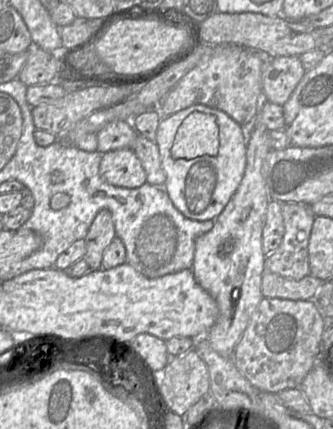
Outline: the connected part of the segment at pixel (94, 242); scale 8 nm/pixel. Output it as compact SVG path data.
M107 209L100 210L84 239L87 246L84 259L90 270L102 269L101 262L104 251L115 237L116 232L111 212Z

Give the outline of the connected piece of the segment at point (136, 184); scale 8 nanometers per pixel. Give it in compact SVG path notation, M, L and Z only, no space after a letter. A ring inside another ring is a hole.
M131 148L102 154L99 173L107 183L123 188L139 188L146 183L146 173Z

